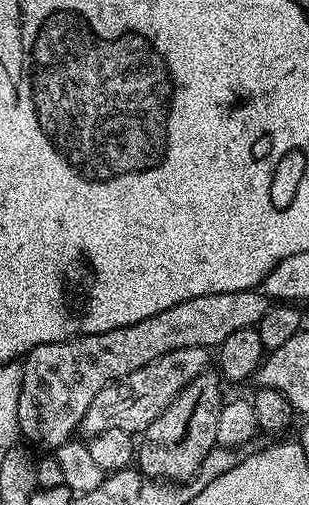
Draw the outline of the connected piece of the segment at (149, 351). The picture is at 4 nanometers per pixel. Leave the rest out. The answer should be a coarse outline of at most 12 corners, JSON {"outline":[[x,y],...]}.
{"outline":[[257,288],[39,344],[20,437],[56,451],[107,385],[175,349],[256,326]]}

